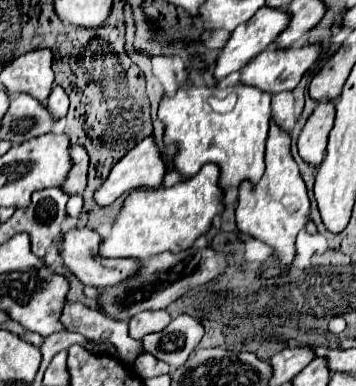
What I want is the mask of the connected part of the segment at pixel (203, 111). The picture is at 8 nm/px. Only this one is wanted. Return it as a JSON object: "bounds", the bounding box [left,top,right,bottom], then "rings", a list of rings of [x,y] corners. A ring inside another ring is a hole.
{"bounds":[159,79,271,191],"rings":[[[187,79],[173,97],[163,97],[159,105],[159,119],[165,125],[163,141],[165,145],[177,147],[173,165],[181,179],[191,179],[205,163],[219,165],[219,185],[223,191],[229,187],[239,187],[243,181],[253,185],[261,179],[265,167],[265,141],[271,121],[271,95],[249,85],[233,85],[219,89],[219,99],[229,93],[237,95],[237,105],[225,115],[219,115],[209,107],[209,97],[215,95],[215,89],[207,85],[195,87],[191,79]]]}

